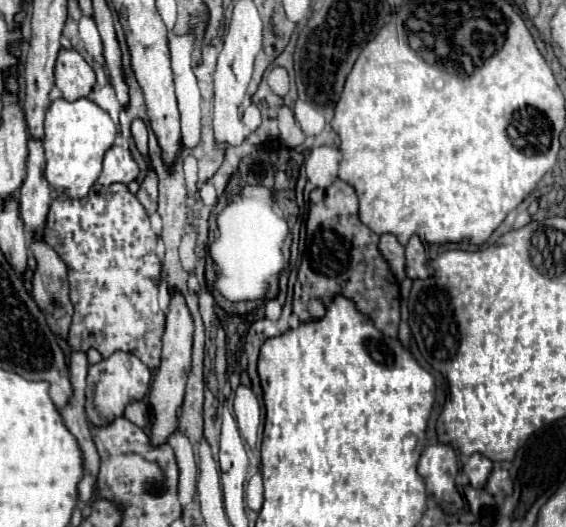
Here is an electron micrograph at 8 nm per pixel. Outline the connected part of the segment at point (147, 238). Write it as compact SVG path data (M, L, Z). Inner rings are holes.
M95 183L89 195L83 199L59 195L51 203L43 239L51 249L57 251L69 269L71 303L75 307L73 325L67 339L71 349L87 351L89 347L95 347L103 357L109 357L115 351L127 351L137 355L149 369L157 369L161 361L161 337L165 329L165 313L157 303L161 261L155 253L157 235L151 229L145 207L135 199L135 195L131 195L121 183L107 187Z

